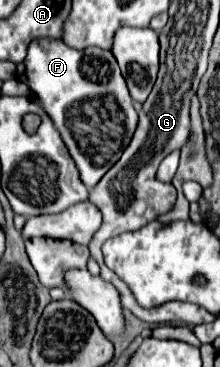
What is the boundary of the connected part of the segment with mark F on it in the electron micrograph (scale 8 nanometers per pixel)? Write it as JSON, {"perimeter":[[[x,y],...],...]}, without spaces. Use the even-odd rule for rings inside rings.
{"perimeter":[[[36,39],[28,45],[28,55],[24,59],[24,81],[42,101],[44,111],[54,121],[60,131],[72,161],[78,167],[80,179],[88,189],[92,189],[104,173],[118,161],[120,153],[132,139],[132,133],[138,123],[138,113],[132,105],[132,97],[128,93],[126,81],[120,73],[120,67],[110,51],[100,47],[88,47],[84,51],[68,47],[62,39]]]}

